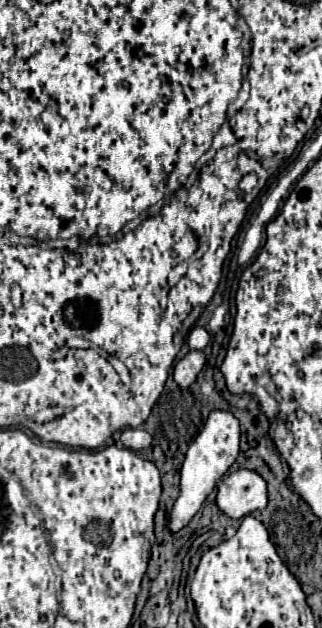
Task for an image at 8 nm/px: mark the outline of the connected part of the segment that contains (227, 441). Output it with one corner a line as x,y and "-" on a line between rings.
215,409
209,413
203,431
189,445
189,451
187,451
183,467
181,467
181,493
173,505
173,513
169,519
171,531
179,531
183,525
189,523
189,519
201,509
207,495
215,489
217,481
235,463
235,459
239,455
239,437
241,437
239,419
231,411

